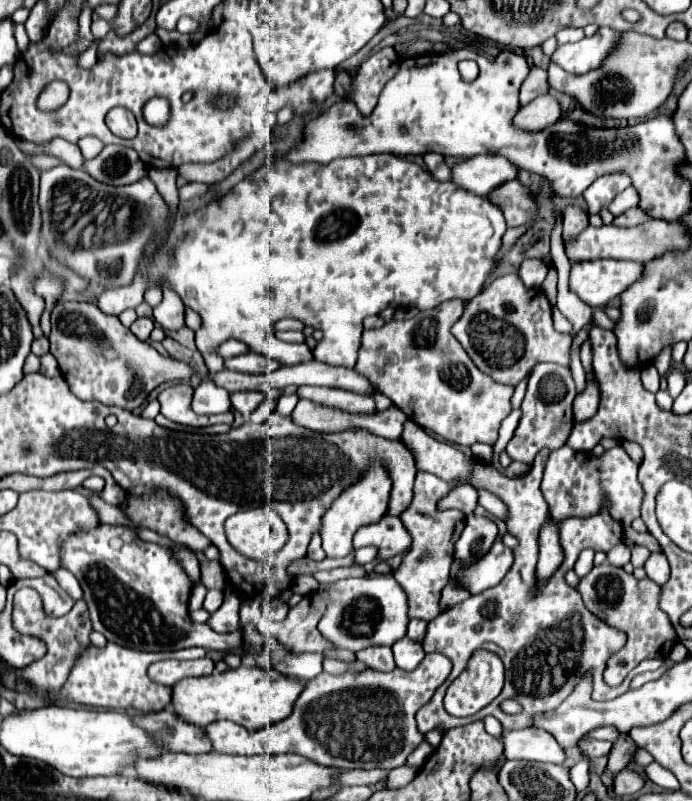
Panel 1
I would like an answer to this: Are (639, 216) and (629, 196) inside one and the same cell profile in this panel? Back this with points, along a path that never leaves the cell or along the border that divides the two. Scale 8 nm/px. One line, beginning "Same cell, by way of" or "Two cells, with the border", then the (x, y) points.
Two cells, with the border (614, 217), (618, 217), (619, 215), (625, 213), (625, 211), (628, 211), (629, 209), (638, 206)

